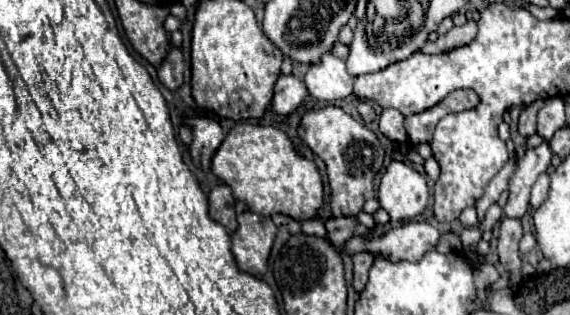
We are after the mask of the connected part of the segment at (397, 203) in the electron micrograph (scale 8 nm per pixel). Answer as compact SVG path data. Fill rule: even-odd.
M392 162L380 180L378 202L390 214L390 220L418 216L428 204L428 186L424 176L404 162Z

